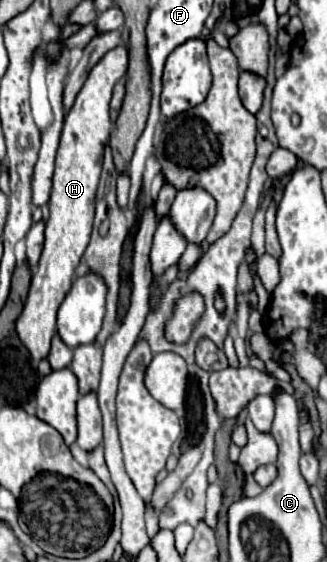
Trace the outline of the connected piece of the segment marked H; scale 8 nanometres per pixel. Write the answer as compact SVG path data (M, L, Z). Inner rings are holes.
M120 44L112 48L90 70L84 86L80 88L72 104L72 110L68 110L64 120L64 130L56 156L54 186L48 202L48 218L44 228L46 234L44 250L40 256L40 264L36 266L30 280L28 300L16 322L16 332L22 344L30 350L34 362L40 362L50 352L50 340L56 334L56 310L72 286L74 270L80 264L80 258L90 240L96 188L102 172L102 156L112 126L108 106L114 84L126 74L126 70L128 70L128 50L124 50L124 46Z

